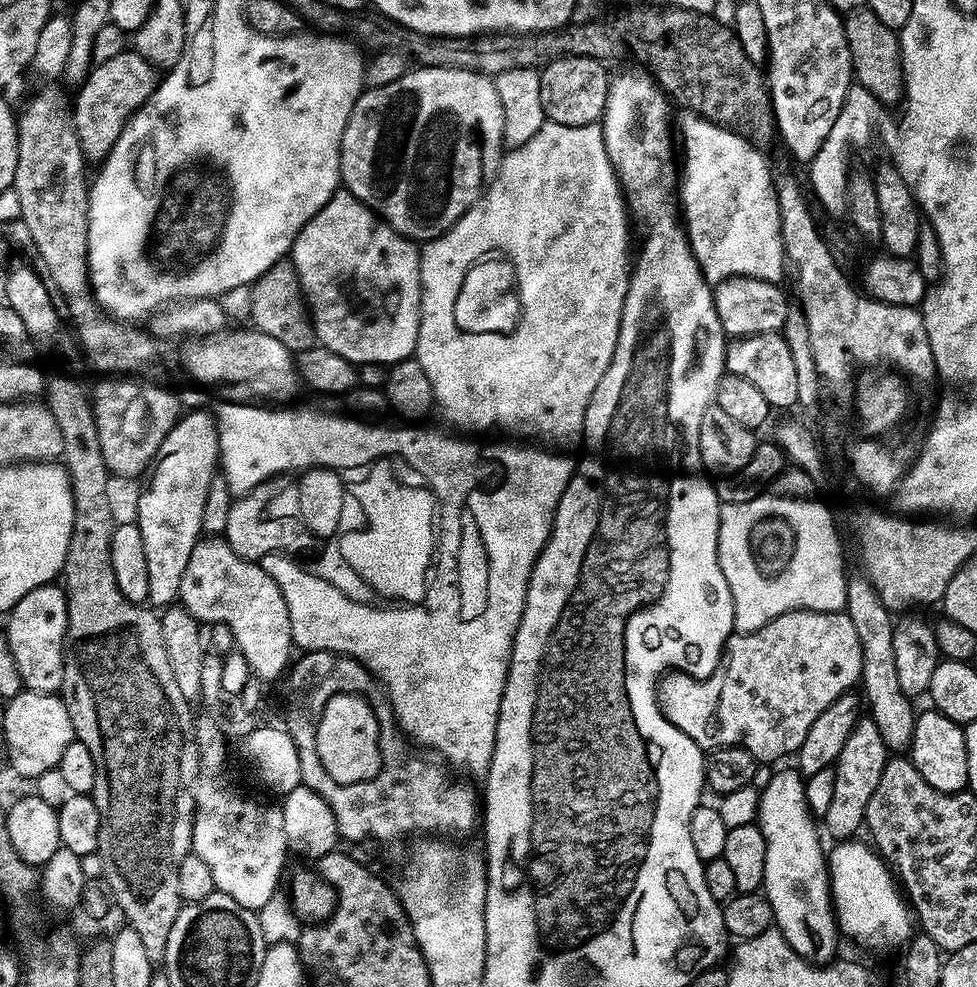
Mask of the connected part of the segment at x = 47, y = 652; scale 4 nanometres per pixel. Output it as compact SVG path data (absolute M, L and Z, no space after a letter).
M50 583L30 590L30 594L22 598L22 602L13 606L7 620L6 631L10 650L14 653L14 662L18 666L18 674L22 674L25 689L42 694L59 693L64 681L64 639L68 629L68 597L63 587Z

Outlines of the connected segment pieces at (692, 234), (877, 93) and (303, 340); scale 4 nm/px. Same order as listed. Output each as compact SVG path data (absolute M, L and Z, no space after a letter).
M689 110L681 111L678 116L678 144L679 147L680 144L684 147L684 164L682 160L678 168L678 199L684 221L684 231L688 233L692 253L704 277L709 282L715 281L717 278L725 280L731 276L758 278L771 284L783 281L784 272L786 276L786 257L784 255L784 243L780 237L780 215L778 214L778 202L776 201L776 185L774 183L774 172L768 169L768 164L764 161L765 153L754 147L746 137L732 131L730 127L705 120L698 113Z
M865 6L855 8L843 17L846 43L852 59L852 74L859 87L870 90L881 104L899 105L904 99L904 71L900 65L900 38L893 25L884 23L883 19Z
M291 259L279 260L266 274L262 274L251 284L252 314L251 323L257 332L270 334L270 338L278 338L282 346L286 346L292 353L310 350L317 347L316 327L312 325L312 313L308 301L304 299L304 287L296 273Z

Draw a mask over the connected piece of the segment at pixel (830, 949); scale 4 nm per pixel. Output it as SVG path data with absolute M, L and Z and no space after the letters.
M773 771L769 785L759 793L758 823L766 838L766 870L762 885L763 895L767 896L775 927L790 942L790 946L803 960L811 964L823 966L837 959L836 940L838 929L836 913L832 906L832 884L828 881L828 861L826 848L820 845L820 836L816 833L814 817L808 810L806 794L804 793L805 777L799 771Z

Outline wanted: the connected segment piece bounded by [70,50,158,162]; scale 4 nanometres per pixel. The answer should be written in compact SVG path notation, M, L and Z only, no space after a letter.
M125 50L115 58L110 58L110 62L102 62L93 67L83 84L79 85L77 92L80 93L76 100L74 96L70 108L78 142L89 161L102 162L107 158L114 142L118 142L126 122L152 97L157 83L157 69L134 50Z

